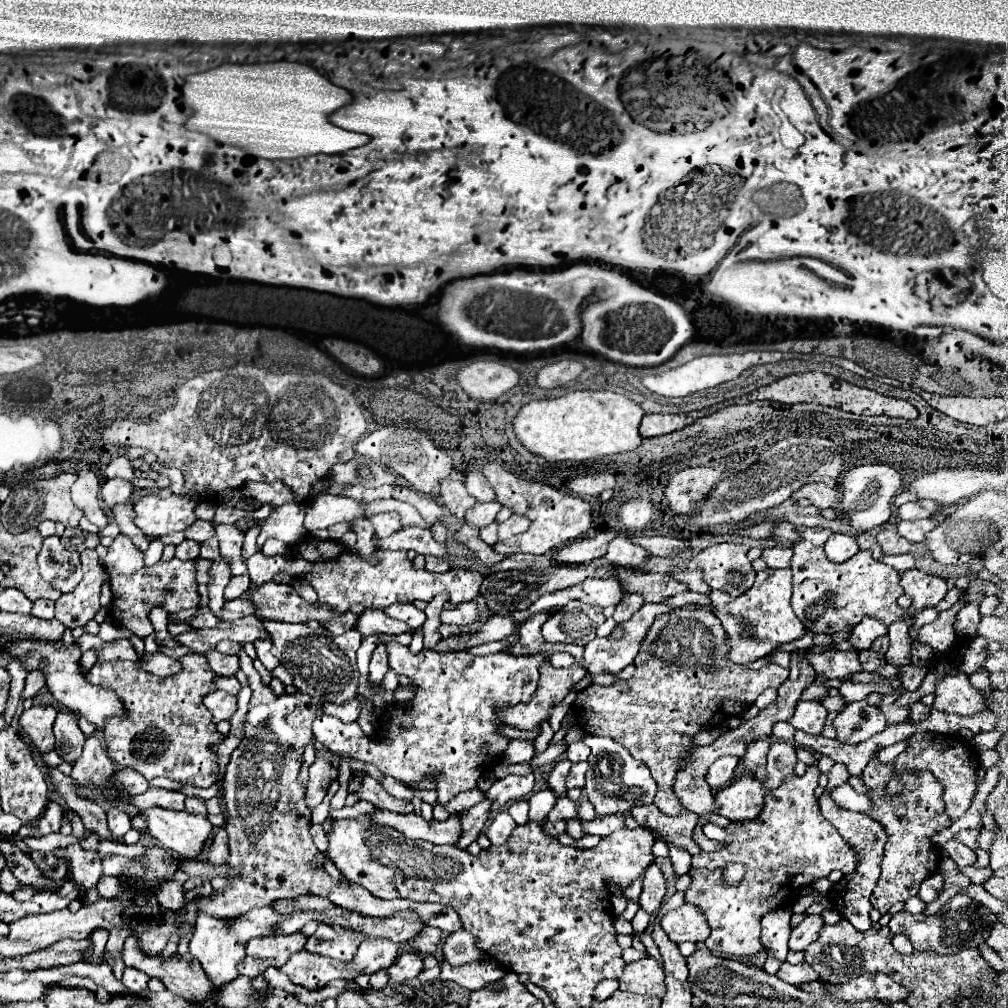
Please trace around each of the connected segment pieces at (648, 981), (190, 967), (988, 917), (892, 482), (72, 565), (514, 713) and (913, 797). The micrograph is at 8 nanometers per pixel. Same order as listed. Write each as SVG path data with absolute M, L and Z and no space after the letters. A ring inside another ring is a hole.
M654 958L636 960L632 964L626 964L624 974L618 978L620 990L646 994L646 996L658 996L662 998L666 992L664 986L664 972L660 964Z
M128 936L124 940L124 946L122 946L120 954L122 954L122 960L124 960L126 966L134 966L134 968L146 972L152 978L160 978L166 984L166 988L170 988L172 992L180 994L180 996L186 998L186 1000L190 1000L190 1002L194 1002L194 1000L210 1000L212 990L218 988L218 986L212 986L210 980L206 980L206 972L202 972L202 966L190 954L184 954L180 958L178 958L178 954L174 954L172 958L162 958L160 954L150 956L150 954L146 954L142 950L140 940L136 936Z
M956 894L948 904L944 904L934 914L932 920L930 920L930 916L924 916L924 914L898 912L892 916L888 926L890 926L892 934L904 932L916 950L934 950L938 954L956 954L962 948L974 948L974 946L984 944L996 922L998 922L998 918L992 910L988 910L986 906L968 898L966 894Z
M862 464L846 474L842 474L840 488L842 488L842 514L850 518L850 526L856 532L864 532L876 528L890 518L890 500L902 488L902 474L890 464Z
M56 534L44 538L42 550L38 554L38 566L42 578L54 584L54 588L60 592L72 592L82 580L78 552L66 550Z
M548 660L540 666L540 680L538 688L532 694L530 702L520 702L516 706L498 708L498 718L518 730L536 730L542 722L546 722L552 714L552 708L562 702L570 688L586 676L584 666L568 666L568 668L556 668L548 666Z
M870 760L862 772L862 782L870 788L868 796L872 798L876 806L872 812L872 818L878 820L884 826L884 830L888 830L888 842L886 842L884 860L882 860L882 874L870 898L872 906L878 908L882 914L886 914L886 910L892 904L904 902L910 896L916 896L920 884L928 876L938 872L940 848L930 842L930 836L952 824L944 812L942 786L934 780L934 776L930 776L930 772L924 772L922 776L910 776L910 780L906 780L906 792L892 794L892 792L886 792L886 780L890 780L890 768L892 764L880 764L876 760ZM880 794L888 794L890 804L878 800Z

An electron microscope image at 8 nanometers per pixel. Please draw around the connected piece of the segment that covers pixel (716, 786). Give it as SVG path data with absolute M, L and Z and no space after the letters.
M722 756L718 758L706 772L706 782L710 784L710 788L716 792L716 790L722 790L726 788L732 780L734 780L734 768L738 764L738 758L736 756Z

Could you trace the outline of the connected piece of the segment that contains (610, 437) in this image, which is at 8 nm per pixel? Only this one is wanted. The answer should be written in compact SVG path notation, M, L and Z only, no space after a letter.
M572 390L552 400L526 404L514 420L514 432L530 452L544 456L550 462L582 462L638 448L644 440L640 434L642 416L644 410L640 404L626 394L610 390Z

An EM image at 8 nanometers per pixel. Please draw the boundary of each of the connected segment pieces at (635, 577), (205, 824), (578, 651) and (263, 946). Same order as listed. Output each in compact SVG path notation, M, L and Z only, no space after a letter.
M622 568L622 572L618 572L618 580L622 582L626 592L642 594L646 602L652 602L652 604L660 604L664 598L676 592L688 590L686 584L676 582L670 574L640 574L640 572Z
M128 804L124 808L134 816L142 816L150 834L158 840L160 848L172 850L180 858L198 858L204 840L208 838L212 824L204 814L176 812L168 808L148 808L144 812L134 812Z
M540 612L532 618L528 618L526 622L522 622L520 628L518 628L518 642L510 644L506 648L506 652L510 656L534 656L534 654L540 654L540 652L550 652L550 654L568 652L576 660L582 660L584 646L578 646L578 644L550 644L550 642L542 640L540 626L546 622L546 618L548 618L548 614Z
M302 932L290 934L290 936L262 936L262 938L254 938L246 944L246 958L242 960L242 964L238 966L240 974L254 978L260 972L264 972L268 966L282 966L286 964L286 960L304 948L306 944L306 936Z

